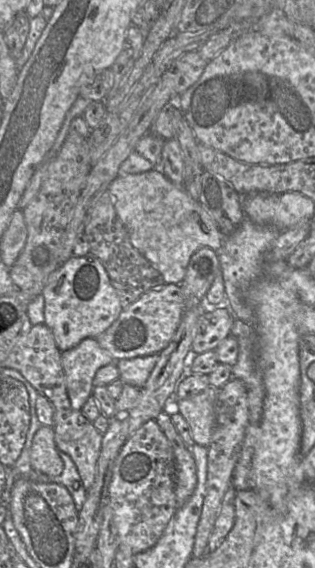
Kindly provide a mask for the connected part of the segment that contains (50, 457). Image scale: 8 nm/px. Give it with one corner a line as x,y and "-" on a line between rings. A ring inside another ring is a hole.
42,426
34,435
29,451
29,467
48,476
58,476
63,461
55,443
52,427

